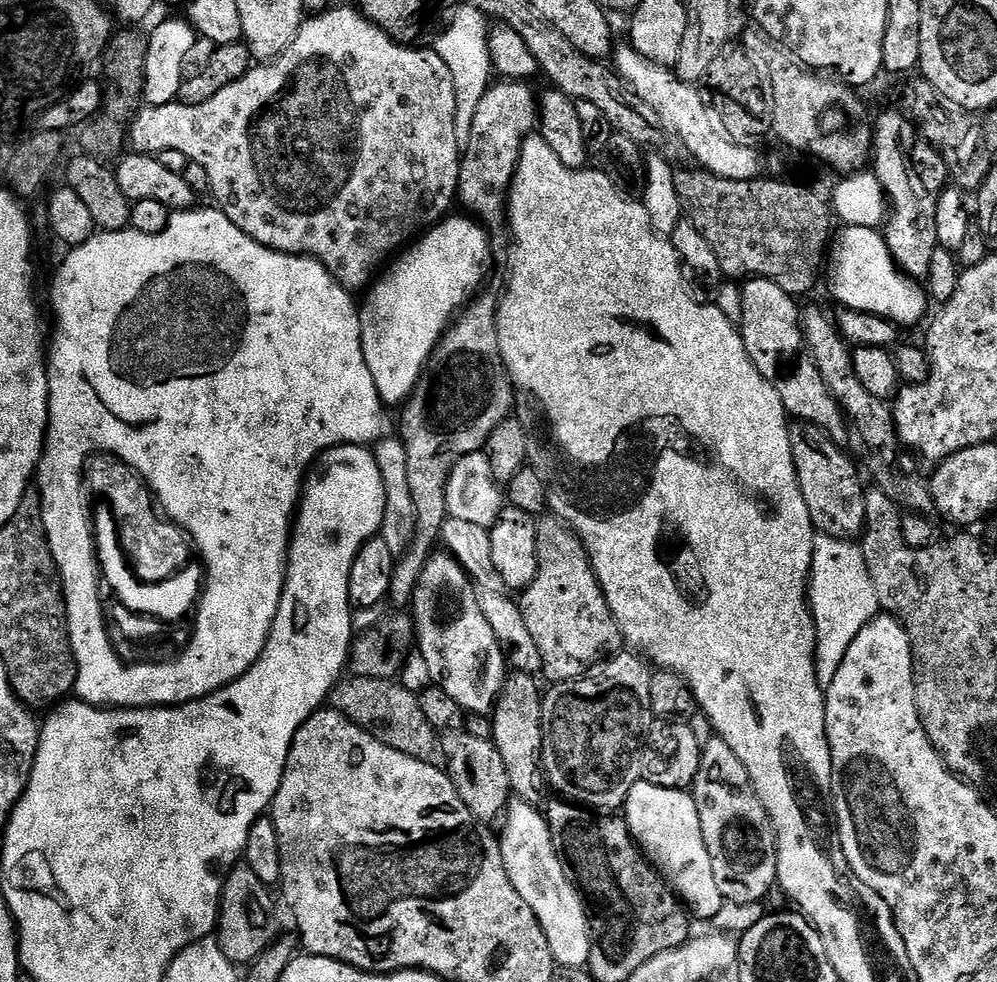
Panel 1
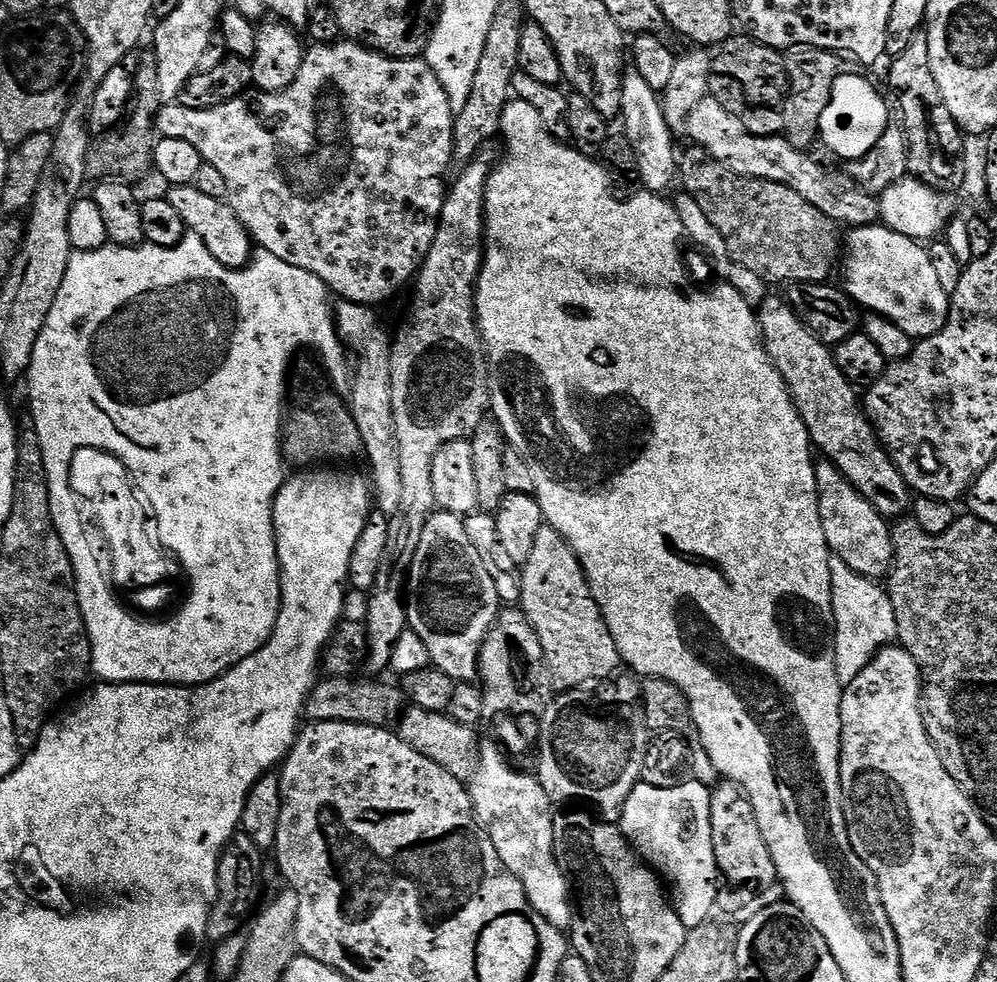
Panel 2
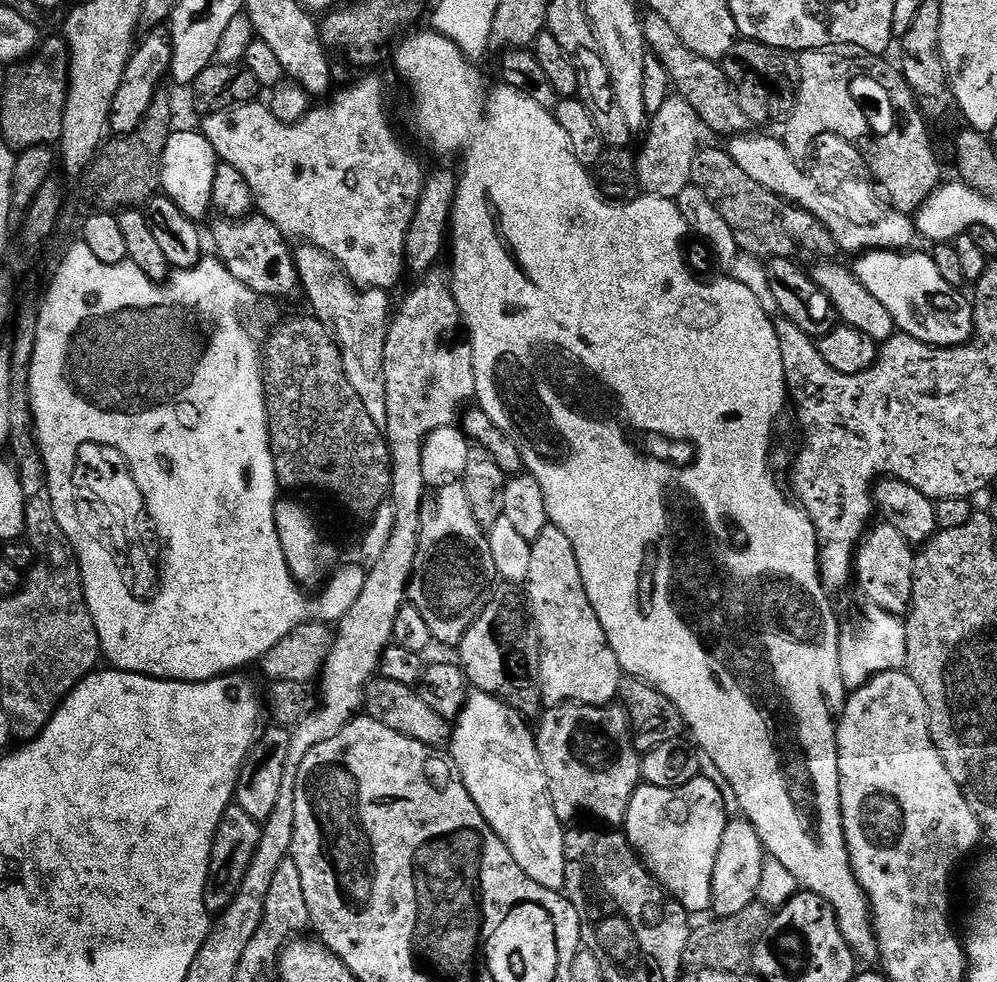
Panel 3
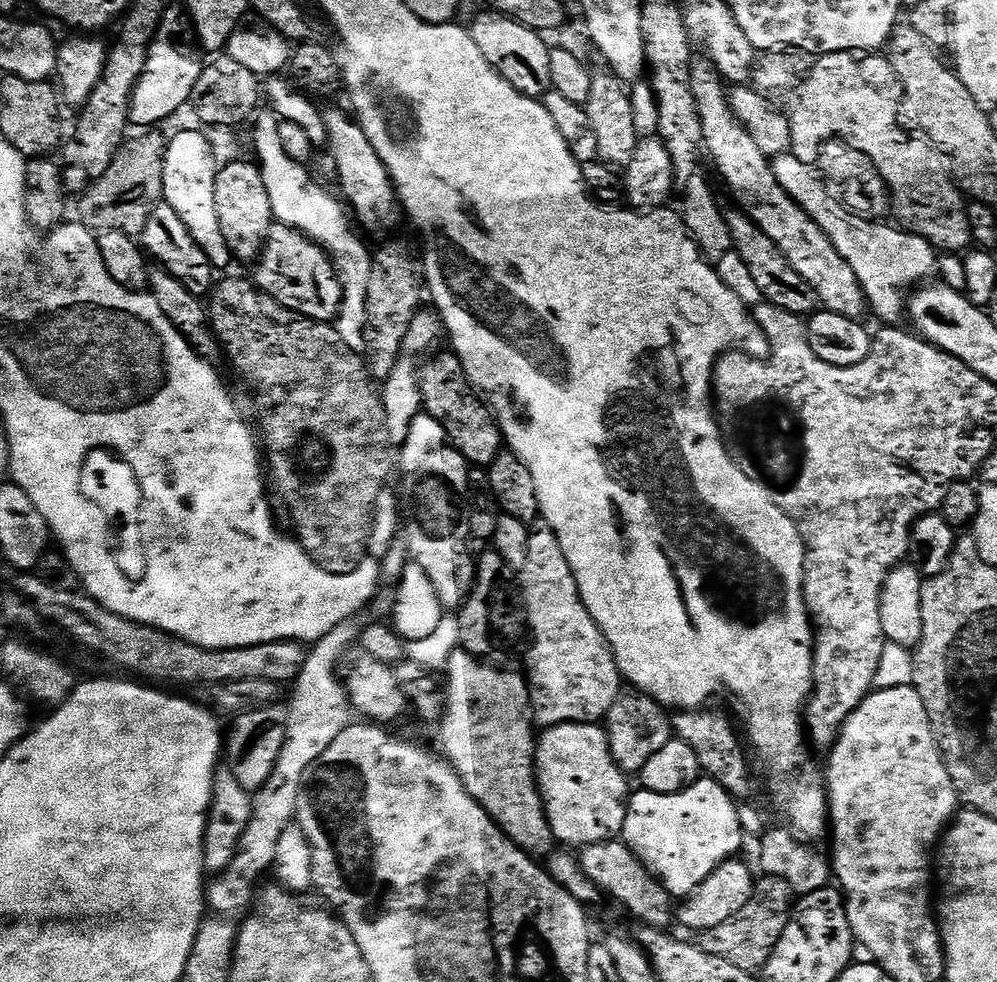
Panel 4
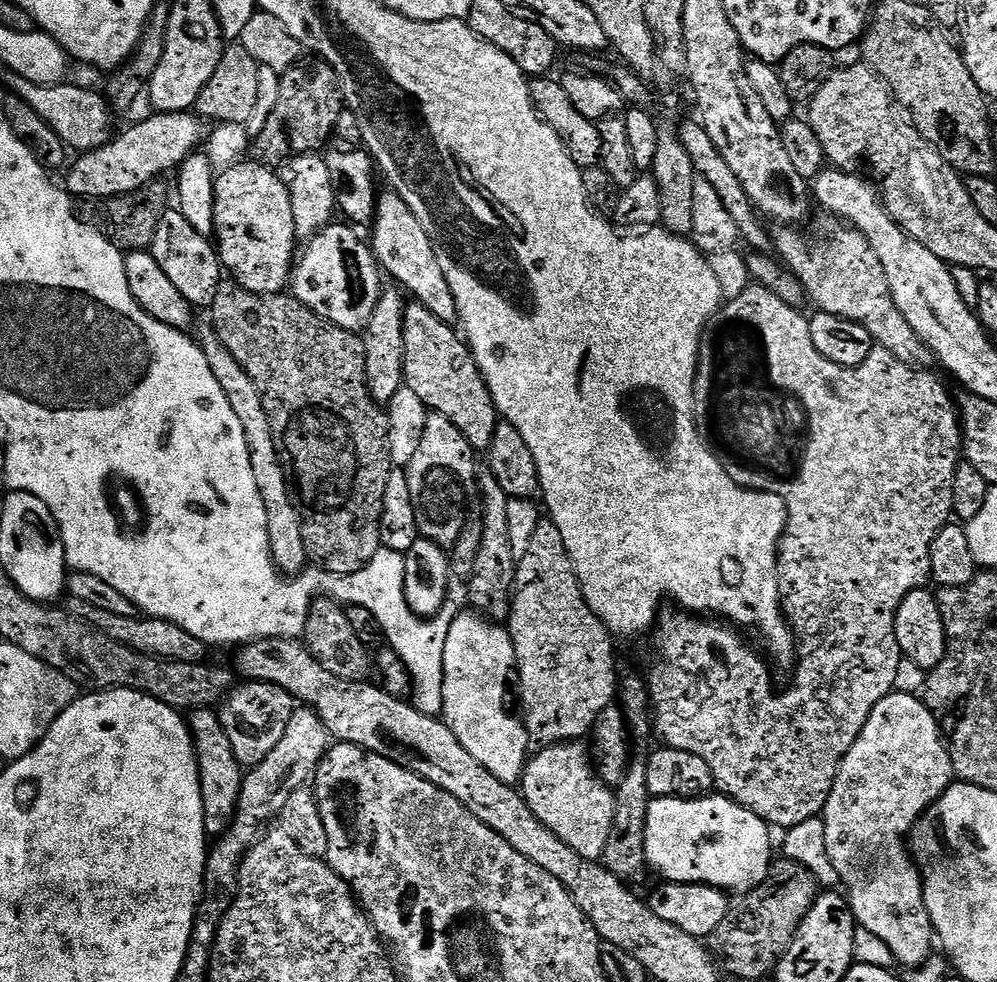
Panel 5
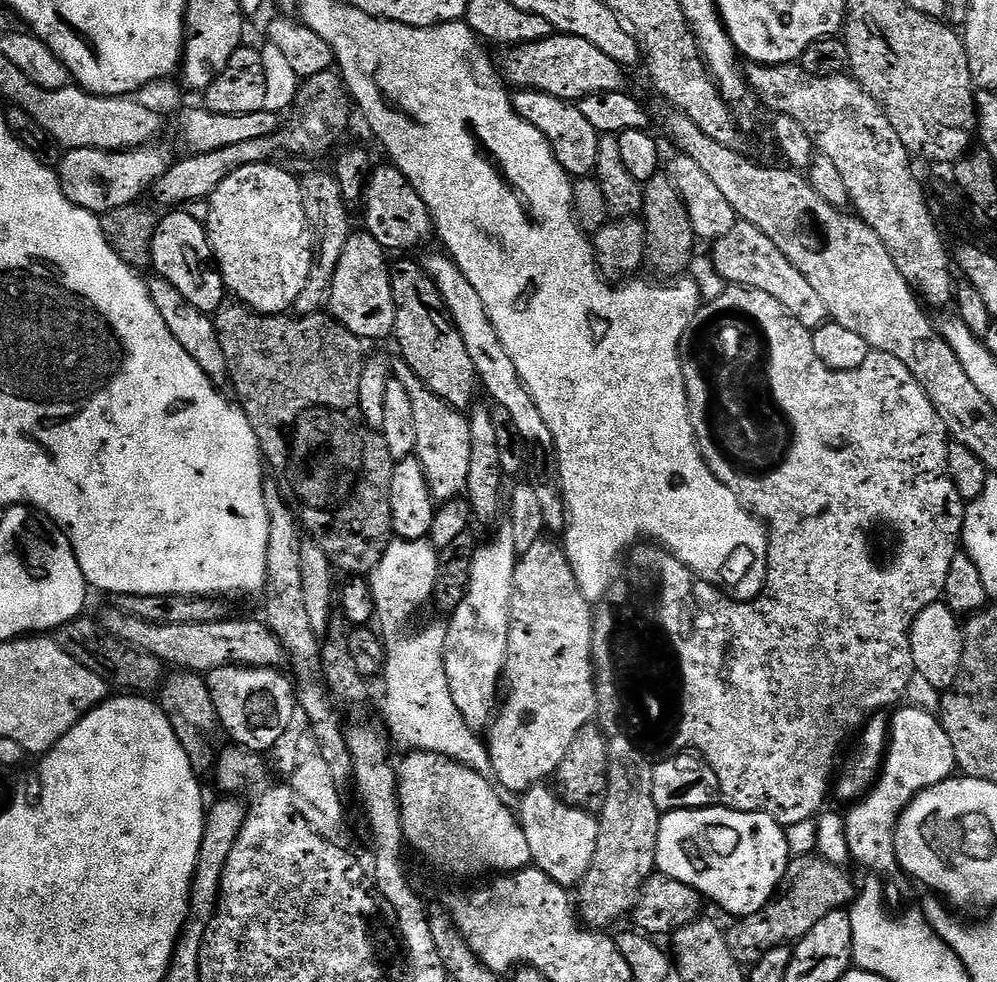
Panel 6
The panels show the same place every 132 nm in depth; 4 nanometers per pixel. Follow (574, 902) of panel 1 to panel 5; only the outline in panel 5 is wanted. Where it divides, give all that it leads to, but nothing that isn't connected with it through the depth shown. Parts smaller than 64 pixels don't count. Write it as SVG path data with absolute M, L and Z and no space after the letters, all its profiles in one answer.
M461 611L446 634L442 702L444 725L458 742L494 778L513 786L519 785L524 765L529 759L528 729L504 707L508 704L508 679L513 679L516 651L507 627L493 622L475 611Z

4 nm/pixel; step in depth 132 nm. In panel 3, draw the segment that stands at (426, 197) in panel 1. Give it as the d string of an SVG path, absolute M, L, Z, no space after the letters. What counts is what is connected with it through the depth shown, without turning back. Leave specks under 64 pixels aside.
M364 76L360 81L357 79L355 82L341 87L339 91L327 102L317 103L320 104L317 108L316 105L309 107L305 116L293 124L280 122L278 118L274 118L274 114L268 109L267 103L253 102L251 104L239 104L236 108L227 108L221 112L207 113L203 117L202 133L209 140L219 159L223 163L234 166L234 170L238 170L238 174L242 174L246 186L250 186L252 191L255 211L270 222L274 222L274 226L278 226L278 230L285 238L291 238L293 241L296 239L296 242L303 242L305 245L312 245L318 250L324 251L326 255L337 261L344 274L360 290L392 290L392 287L403 276L406 276L406 265L404 263L406 234L410 230L410 222L414 218L418 198L424 189L426 168L420 165L420 160L414 153L407 152L404 149L404 144L400 141L395 126L392 125L392 116L388 113L388 100L384 97L384 84L378 77Z

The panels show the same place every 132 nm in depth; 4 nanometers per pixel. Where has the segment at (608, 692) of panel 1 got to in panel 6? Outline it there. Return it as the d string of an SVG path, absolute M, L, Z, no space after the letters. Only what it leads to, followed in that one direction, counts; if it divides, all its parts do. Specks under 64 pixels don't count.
M541 782L519 797L518 819L524 828L526 842L530 846L532 864L540 868L551 880L558 882L564 888L572 890L584 883L590 870L590 862L594 862L594 850L598 850L599 819L591 811L576 808L567 800L561 798L547 783Z

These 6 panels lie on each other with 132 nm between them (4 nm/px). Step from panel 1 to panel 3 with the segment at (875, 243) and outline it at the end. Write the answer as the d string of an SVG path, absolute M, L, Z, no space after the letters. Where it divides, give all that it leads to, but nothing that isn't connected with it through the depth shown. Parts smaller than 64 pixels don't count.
M869 250L855 257L854 271L857 278L890 310L897 329L903 335L913 336L938 348L954 348L966 344L974 335L972 304L961 289L950 286L934 266L927 251Z

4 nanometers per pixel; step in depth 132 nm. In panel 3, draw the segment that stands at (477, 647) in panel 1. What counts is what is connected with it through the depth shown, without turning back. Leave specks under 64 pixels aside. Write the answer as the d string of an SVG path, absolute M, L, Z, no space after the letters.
M449 482L425 491L420 511L418 554L414 558L412 578L408 581L406 596L410 604L418 610L418 614L422 614L422 619L429 626L432 639L437 645L439 643L459 645L466 630L470 630L478 614L482 614L489 596L494 591L492 580L496 579L496 567L490 554L485 529L480 527L480 523L470 510L470 502L466 498L463 483Z

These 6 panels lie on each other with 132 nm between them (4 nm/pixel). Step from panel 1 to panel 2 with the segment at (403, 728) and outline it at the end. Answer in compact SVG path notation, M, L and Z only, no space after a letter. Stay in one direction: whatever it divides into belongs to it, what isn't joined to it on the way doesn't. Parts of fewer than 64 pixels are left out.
M329 676L317 679L312 692L308 696L306 716L309 721L346 722L347 724L365 724L375 728L388 728L399 721L405 707L406 697L403 691L394 683L383 684L383 679L368 678L360 680L347 676Z

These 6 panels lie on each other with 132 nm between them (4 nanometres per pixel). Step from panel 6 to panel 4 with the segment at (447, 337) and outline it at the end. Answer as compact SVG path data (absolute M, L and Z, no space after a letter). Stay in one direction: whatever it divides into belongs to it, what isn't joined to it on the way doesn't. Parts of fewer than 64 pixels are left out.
M451 350L439 352L425 359L420 370L423 411L442 422L447 443L459 450L468 459L469 465L476 467L477 464L480 470L487 469L489 464L499 458L502 451L500 425L497 424L492 409L486 406L485 401L472 387L468 375L464 373L460 357Z

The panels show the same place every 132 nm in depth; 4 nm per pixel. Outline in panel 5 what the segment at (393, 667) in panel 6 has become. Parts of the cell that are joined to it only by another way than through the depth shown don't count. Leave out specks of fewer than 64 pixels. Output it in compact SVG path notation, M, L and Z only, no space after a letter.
M393 553L392 560L377 558L367 568L358 570L352 576L317 575L316 584L325 597L340 601L345 606L365 607L375 614L383 639L397 652L411 676L410 703L422 714L439 717L444 710L442 682L444 681L444 655L446 634L458 614L458 608L447 602L431 619L416 616L407 604L404 593L406 582L405 553Z

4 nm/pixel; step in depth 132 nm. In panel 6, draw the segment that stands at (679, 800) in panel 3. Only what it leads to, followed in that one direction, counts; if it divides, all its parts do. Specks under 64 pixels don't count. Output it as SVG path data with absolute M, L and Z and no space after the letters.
M713 806L666 812L660 817L657 869L670 878L678 878L678 882L686 882L686 886L700 893L705 901L713 900L722 911L729 912L732 918L752 916L770 903L783 885L789 859L785 829L765 812L739 812L733 808Z

